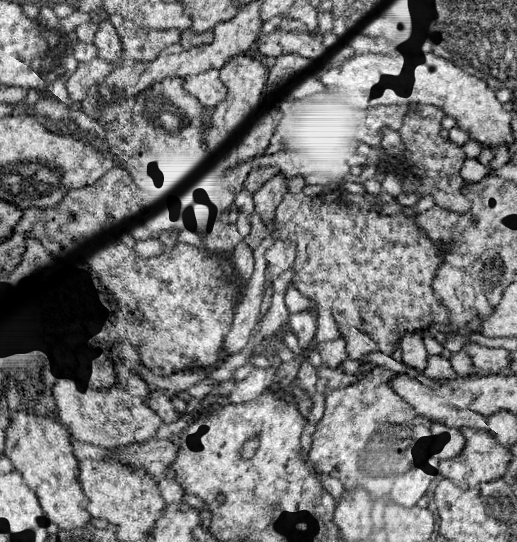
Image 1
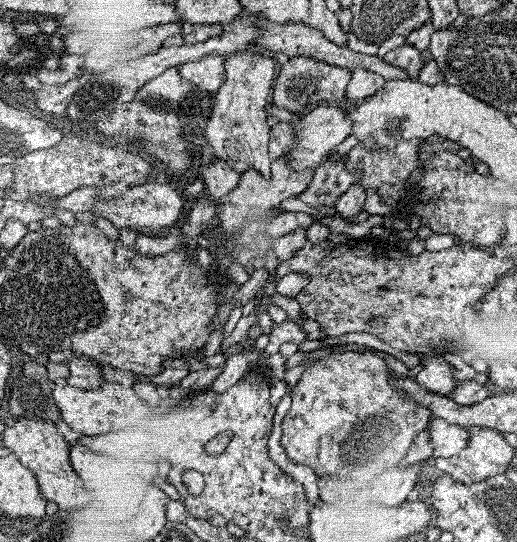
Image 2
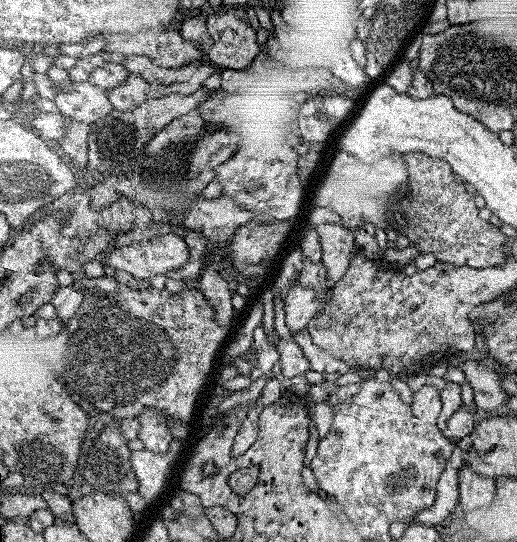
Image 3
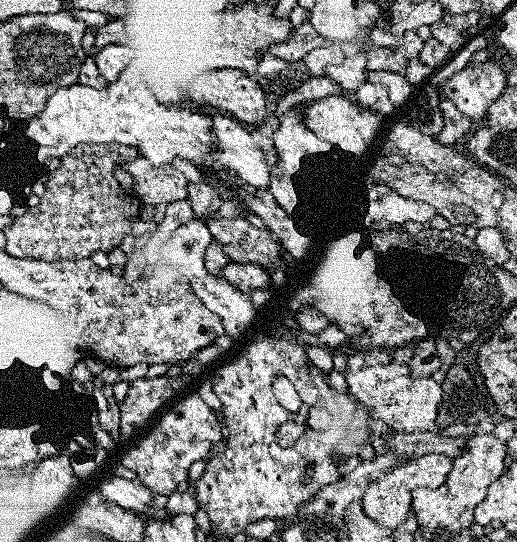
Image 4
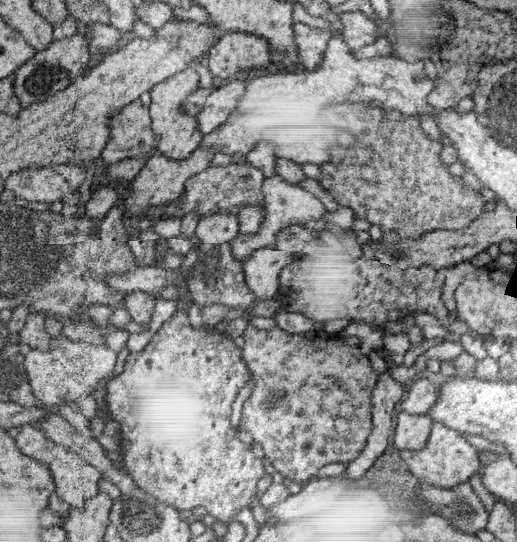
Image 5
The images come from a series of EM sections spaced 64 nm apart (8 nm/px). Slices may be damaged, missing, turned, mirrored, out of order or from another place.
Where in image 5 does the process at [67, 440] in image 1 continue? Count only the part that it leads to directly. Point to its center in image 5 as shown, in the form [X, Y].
[22, 487]

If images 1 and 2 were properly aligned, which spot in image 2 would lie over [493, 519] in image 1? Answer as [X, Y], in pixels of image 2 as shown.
[491, 509]

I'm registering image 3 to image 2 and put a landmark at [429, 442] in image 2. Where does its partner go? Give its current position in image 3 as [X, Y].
[454, 491]

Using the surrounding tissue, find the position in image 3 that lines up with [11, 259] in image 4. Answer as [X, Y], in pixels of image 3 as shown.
[512, 268]

